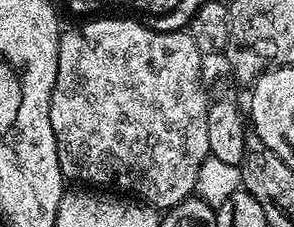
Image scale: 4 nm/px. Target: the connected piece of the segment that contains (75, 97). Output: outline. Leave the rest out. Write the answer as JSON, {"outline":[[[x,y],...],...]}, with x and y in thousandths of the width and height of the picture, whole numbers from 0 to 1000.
{"outline":[[[316,75],[306,101],[289,101],[279,119],[248,119],[218,141],[201,181],[201,286],[194,291],[194,335],[187,339],[187,392],[173,410],[173,568],[187,586],[187,639],[201,674],[201,727],[207,731],[207,767],[221,775],[224,793],[255,802],[262,815],[313,815],[330,833],[395,833],[412,850],[435,850],[442,863],[463,868],[469,881],[490,885],[510,912],[537,921],[571,921],[609,903],[609,885],[646,872],[667,846],[670,784],[677,780],[677,727],[690,727],[690,709],[707,692],[711,674],[711,608],[704,604],[704,498],[711,493],[711,458],[718,449],[714,423],[697,423],[697,383],[684,370],[684,273],[690,247],[677,198],[663,198],[663,181],[650,181],[639,132],[616,128],[616,137],[517,137],[507,119],[490,119],[480,101],[463,101],[452,84],[330,84],[344,75]]]}

